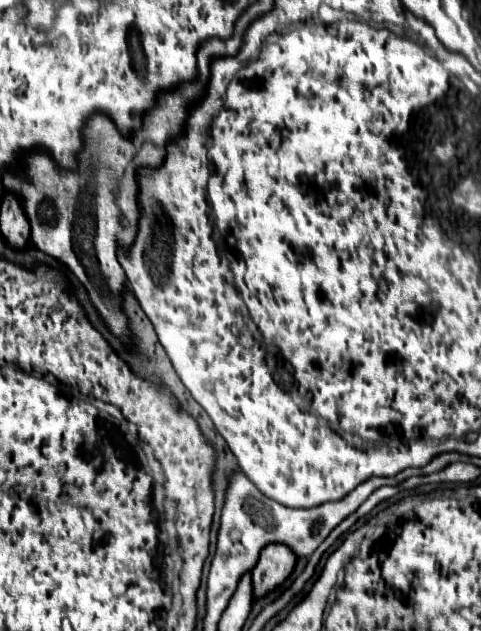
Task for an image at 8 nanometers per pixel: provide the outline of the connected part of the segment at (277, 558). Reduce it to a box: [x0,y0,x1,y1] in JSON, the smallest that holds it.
[252,544,296,600]

